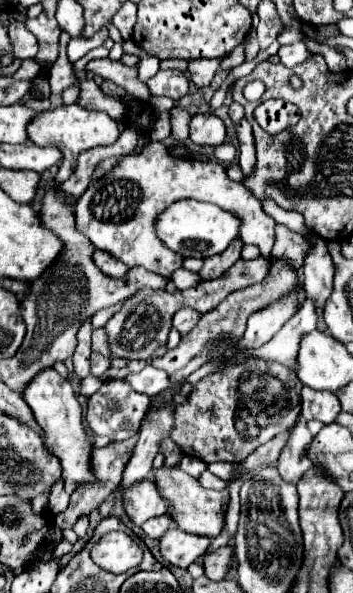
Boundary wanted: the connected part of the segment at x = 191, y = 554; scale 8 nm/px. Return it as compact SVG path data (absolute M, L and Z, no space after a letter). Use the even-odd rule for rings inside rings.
M172 527L160 539L160 553L168 563L186 569L206 553L208 545L210 545L208 537L196 537Z

